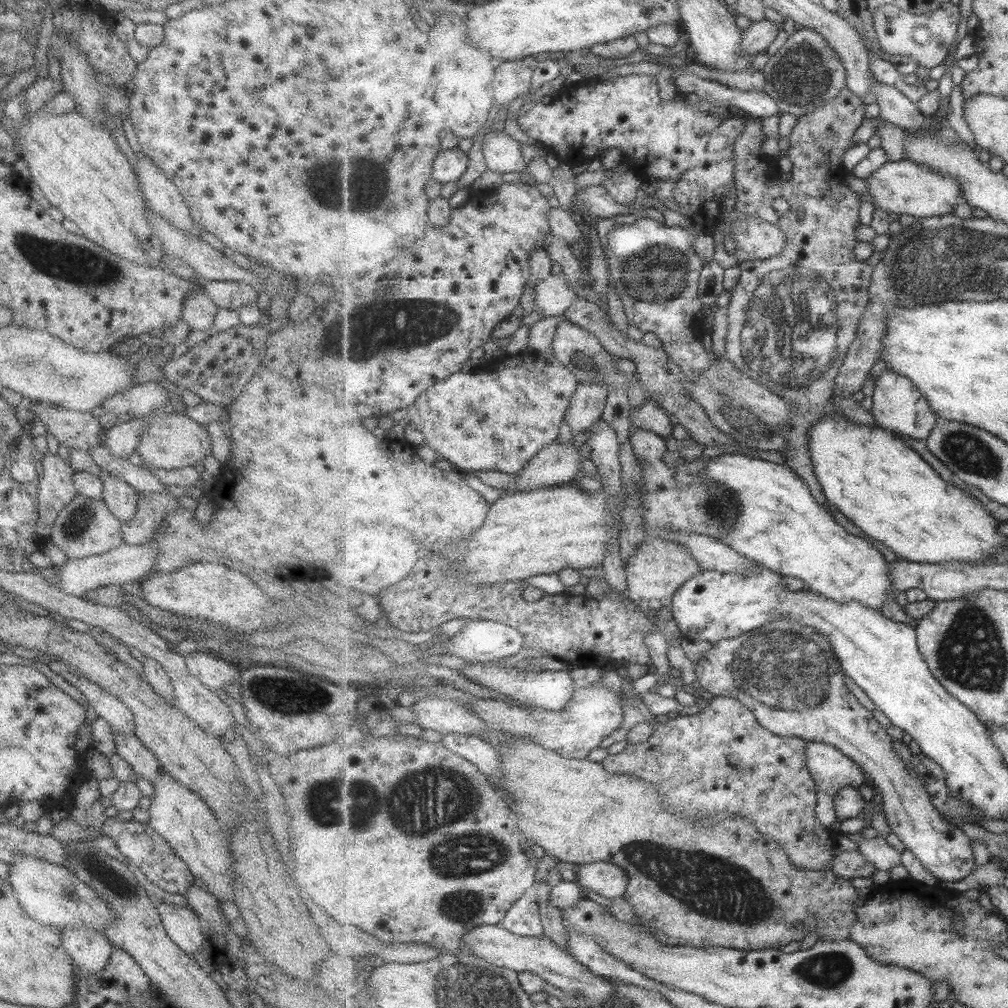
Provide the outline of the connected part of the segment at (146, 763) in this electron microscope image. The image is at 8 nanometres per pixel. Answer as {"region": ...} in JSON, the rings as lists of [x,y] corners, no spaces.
{"region":[[[113,732],[113,741],[115,754],[123,758],[136,774],[149,782],[155,780],[162,766],[147,747],[143,746],[134,735],[115,735]]]}

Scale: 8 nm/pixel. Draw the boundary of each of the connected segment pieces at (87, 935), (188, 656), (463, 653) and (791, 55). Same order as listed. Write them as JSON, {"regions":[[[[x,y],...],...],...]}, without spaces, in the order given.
{"regions":[[[[61,929],[61,947],[75,970],[97,975],[109,963],[112,945],[104,935],[88,929]]],[[[203,649],[184,654],[184,663],[191,675],[211,691],[223,690],[237,678],[240,667],[224,661]]],[[[469,620],[445,645],[449,654],[467,662],[501,662],[523,648],[521,631],[492,620]]],[[[807,27],[799,29],[786,40],[782,48],[765,65],[763,75],[765,77],[763,90],[777,101],[782,113],[790,113],[797,118],[801,118],[805,114],[809,115],[826,106],[829,100],[833,100],[837,94],[847,88],[848,82],[848,70],[840,55],[836,54],[836,51],[819,31]]]]}

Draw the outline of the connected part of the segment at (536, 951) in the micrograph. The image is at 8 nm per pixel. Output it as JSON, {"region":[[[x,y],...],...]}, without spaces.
{"region":[[[483,925],[467,932],[461,940],[470,948],[468,954],[473,954],[475,958],[481,958],[497,967],[515,970],[517,973],[530,972],[568,995],[582,992],[589,1004],[603,1004],[616,996],[615,987],[605,977],[595,975],[587,966],[568,954],[568,950],[560,950],[560,947],[545,935],[536,938],[518,936],[501,925]]]}

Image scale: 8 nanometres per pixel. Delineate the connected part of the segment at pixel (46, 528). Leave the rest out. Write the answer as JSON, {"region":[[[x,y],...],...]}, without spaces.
{"region":[[[47,452],[42,456],[36,487],[38,520],[34,527],[38,538],[48,537],[57,514],[78,494],[71,474],[74,471],[59,455]]]}

